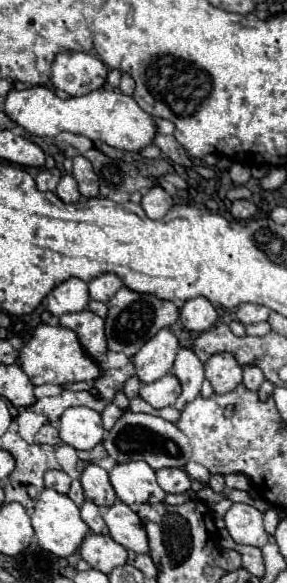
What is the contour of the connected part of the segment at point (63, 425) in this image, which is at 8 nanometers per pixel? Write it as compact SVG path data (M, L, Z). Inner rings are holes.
M85 406L67 408L59 420L59 436L75 450L95 448L103 440L101 414Z

